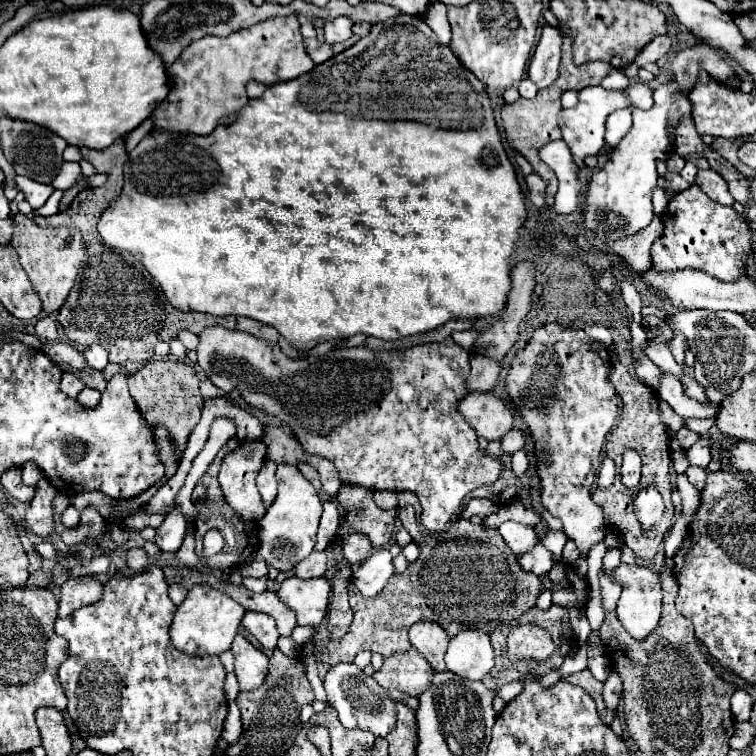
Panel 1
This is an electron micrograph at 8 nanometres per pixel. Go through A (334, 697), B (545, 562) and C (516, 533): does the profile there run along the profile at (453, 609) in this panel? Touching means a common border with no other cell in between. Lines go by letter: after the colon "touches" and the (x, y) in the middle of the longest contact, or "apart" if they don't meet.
A: touches (341, 662)
B: touches (526, 570)
C: touches (507, 543)

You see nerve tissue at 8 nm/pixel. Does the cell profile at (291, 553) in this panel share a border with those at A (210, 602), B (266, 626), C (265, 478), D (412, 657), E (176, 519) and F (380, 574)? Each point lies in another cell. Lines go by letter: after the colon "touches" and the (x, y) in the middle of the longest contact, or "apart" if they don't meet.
A: apart
B: apart
C: touches (277, 486)
D: apart
E: apart
F: apart

